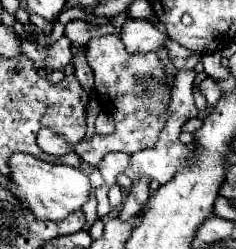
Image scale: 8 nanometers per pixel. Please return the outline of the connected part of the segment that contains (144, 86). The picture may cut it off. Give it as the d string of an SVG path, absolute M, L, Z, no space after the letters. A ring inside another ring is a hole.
M104 35L88 41L86 59L94 73L96 93L100 99L106 99L106 109L114 117L114 133L94 135L92 139L84 137L74 147L80 159L90 165L98 165L102 157L110 151L136 153L154 147L168 119L168 103L170 103L170 85L166 81L164 65L156 57L156 53L128 55L128 51L124 51L124 45L116 35Z

